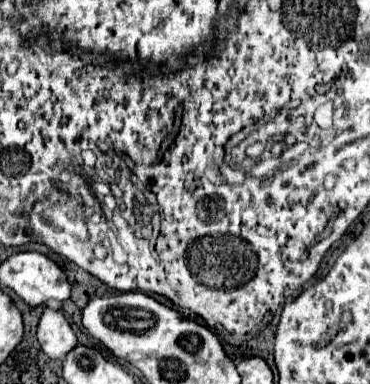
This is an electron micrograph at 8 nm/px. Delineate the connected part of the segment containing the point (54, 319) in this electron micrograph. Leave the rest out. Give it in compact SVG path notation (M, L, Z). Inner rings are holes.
M46 307L42 317L40 317L36 339L42 347L42 351L50 359L66 357L66 353L70 349L74 349L78 343L74 331L70 329L70 323L66 321L66 317L60 311L50 309L50 307Z

